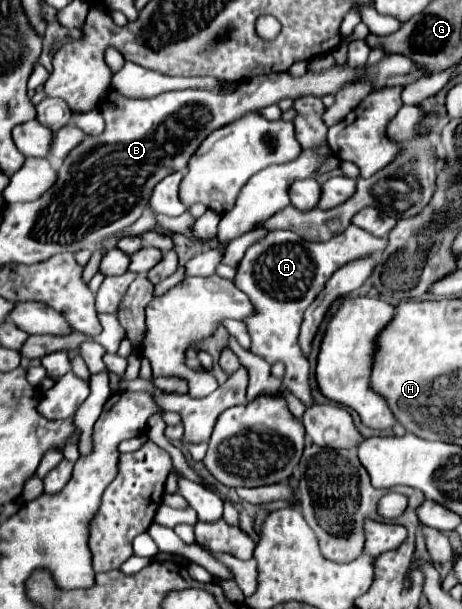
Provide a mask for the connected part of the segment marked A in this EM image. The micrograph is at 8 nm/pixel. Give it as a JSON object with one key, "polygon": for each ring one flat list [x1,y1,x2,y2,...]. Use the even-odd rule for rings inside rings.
{"polygon":[[350,225,342,235,336,235,328,243,304,241,292,231,270,231,266,239,258,241,246,251,244,259,238,265,234,285,250,295,250,301,254,307,258,307,258,315,254,315,254,319,244,319,252,337,250,351,270,359,270,363,284,361,284,387,288,387,288,391,292,391,306,407,314,405,314,397,310,389,310,363,304,359,298,347,298,333,304,311,316,299,336,269,350,261,378,255,386,249,386,245,386,239,374,237,354,225]]}

